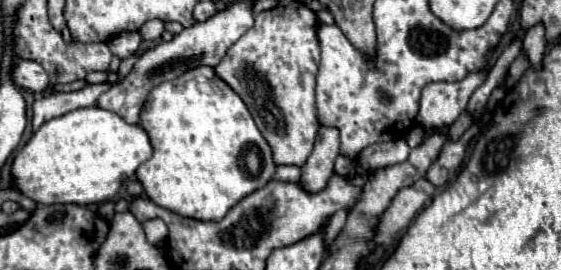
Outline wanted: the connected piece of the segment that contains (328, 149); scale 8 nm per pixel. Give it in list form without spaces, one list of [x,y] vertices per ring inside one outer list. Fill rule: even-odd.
[[[320,125],[314,151],[302,165],[300,183],[308,191],[320,191],[326,187],[328,179],[334,175],[334,159],[340,153],[340,133],[336,127]]]

